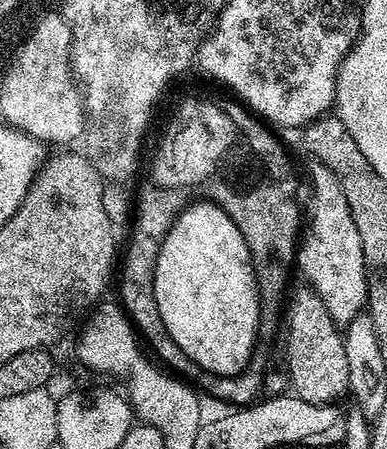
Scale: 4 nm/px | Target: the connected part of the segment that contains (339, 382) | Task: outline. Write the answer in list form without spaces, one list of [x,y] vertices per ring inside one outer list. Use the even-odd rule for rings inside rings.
[[[302,284],[295,294],[293,291],[289,295],[284,326],[287,326],[286,366],[290,369],[290,382],[296,397],[317,406],[329,406],[345,399],[350,388],[346,340],[339,323],[328,316],[324,300],[320,300],[309,285]]]

